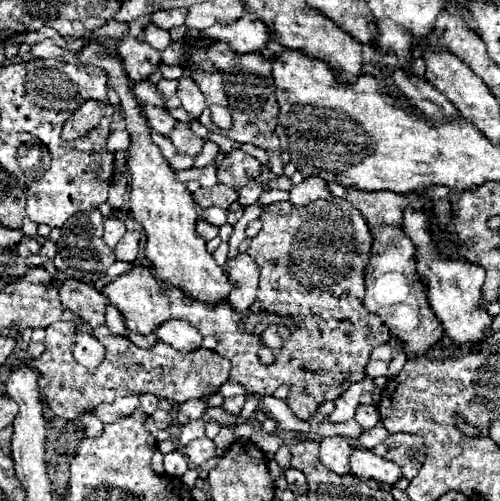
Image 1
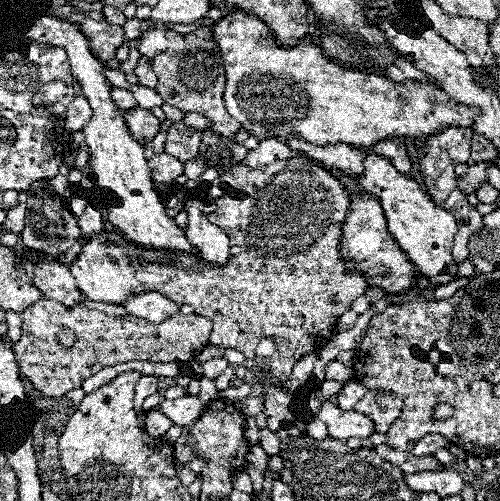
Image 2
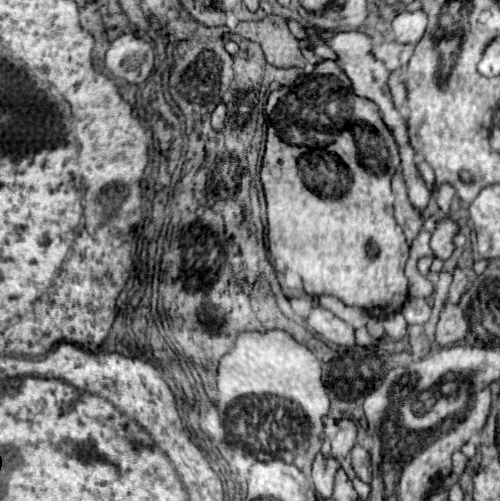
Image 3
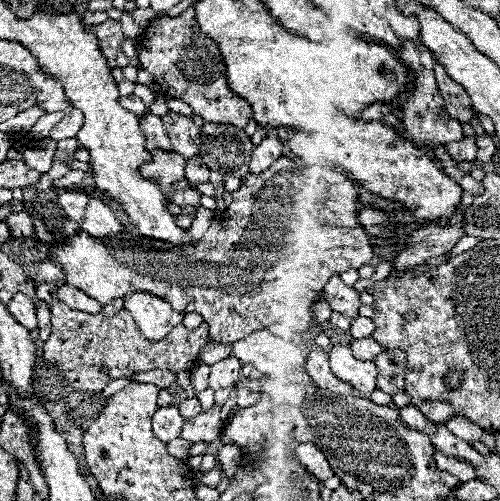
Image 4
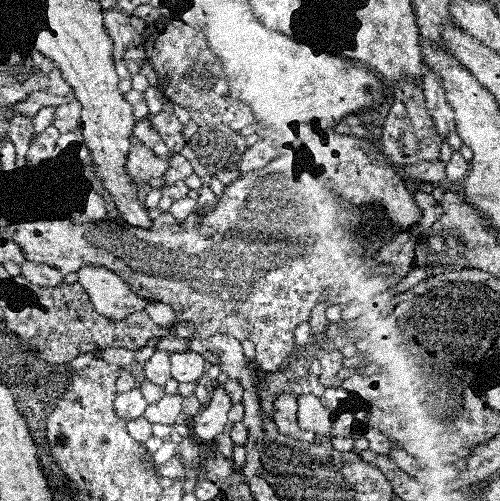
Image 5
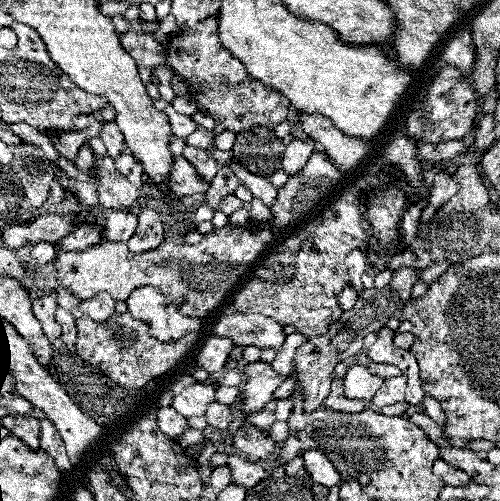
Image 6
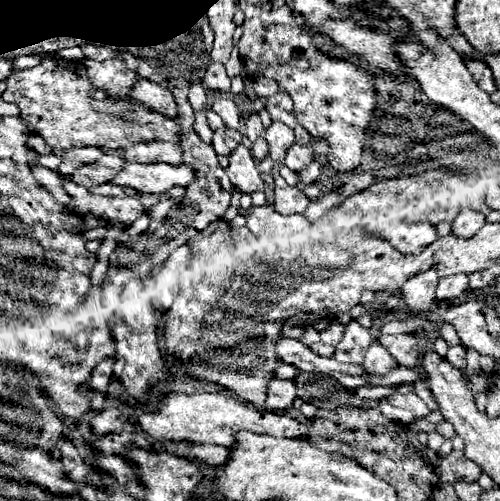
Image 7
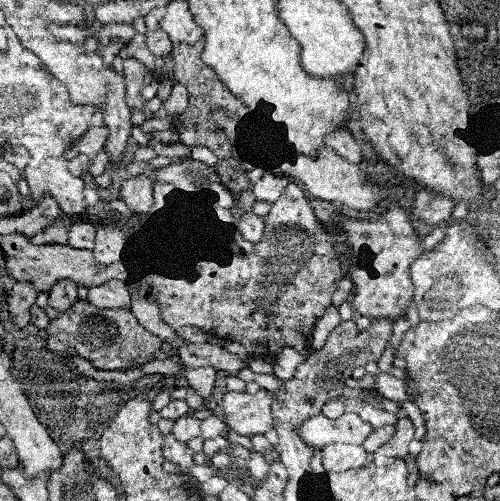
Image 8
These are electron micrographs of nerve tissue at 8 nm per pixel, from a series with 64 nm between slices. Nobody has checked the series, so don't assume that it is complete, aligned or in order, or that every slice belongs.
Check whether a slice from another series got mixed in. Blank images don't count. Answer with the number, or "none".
3

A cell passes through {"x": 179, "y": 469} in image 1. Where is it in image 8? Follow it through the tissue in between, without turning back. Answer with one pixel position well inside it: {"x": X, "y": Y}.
{"x": 178, "y": 453}

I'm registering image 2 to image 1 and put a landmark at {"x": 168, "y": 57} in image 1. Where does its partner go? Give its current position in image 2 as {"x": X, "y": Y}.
{"x": 124, "y": 36}

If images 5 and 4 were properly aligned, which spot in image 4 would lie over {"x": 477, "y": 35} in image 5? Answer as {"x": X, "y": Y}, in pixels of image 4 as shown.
{"x": 474, "y": 8}

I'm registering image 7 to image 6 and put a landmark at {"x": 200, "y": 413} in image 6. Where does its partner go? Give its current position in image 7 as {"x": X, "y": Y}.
{"x": 270, "y": 126}

